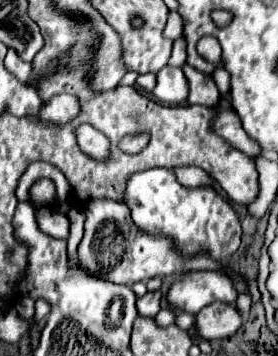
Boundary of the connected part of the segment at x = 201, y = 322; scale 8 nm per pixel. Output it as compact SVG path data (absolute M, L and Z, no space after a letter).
M209 304L195 314L195 334L203 340L223 340L241 326L241 314L231 304Z

